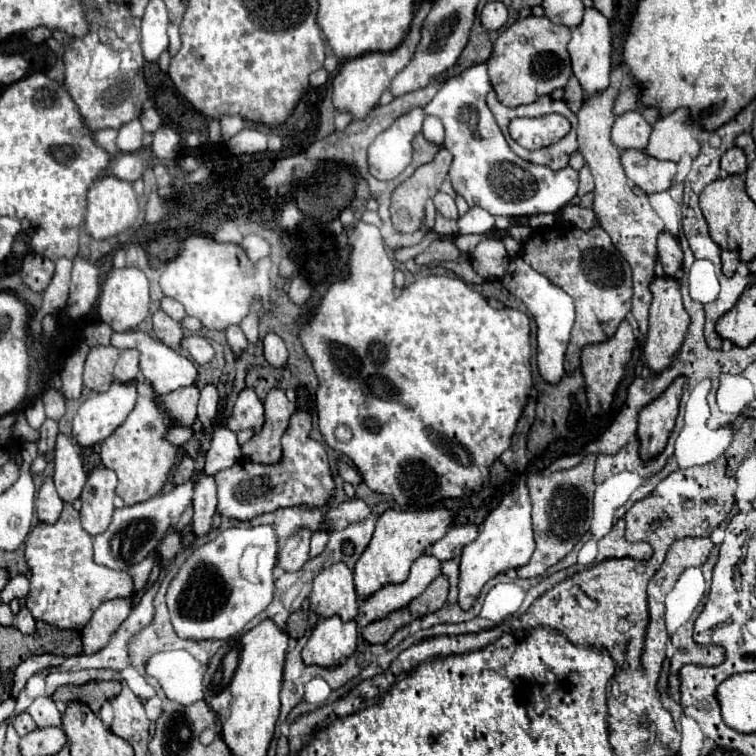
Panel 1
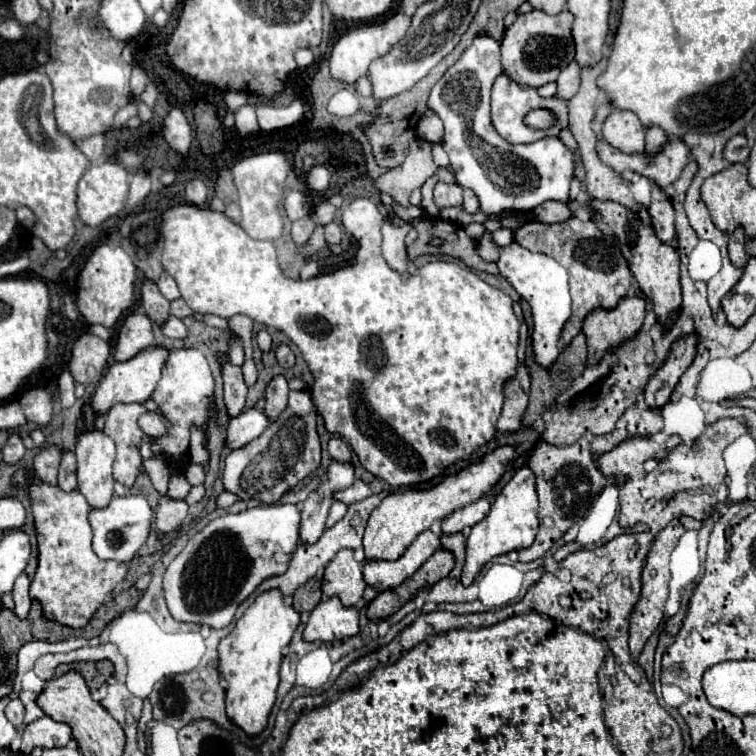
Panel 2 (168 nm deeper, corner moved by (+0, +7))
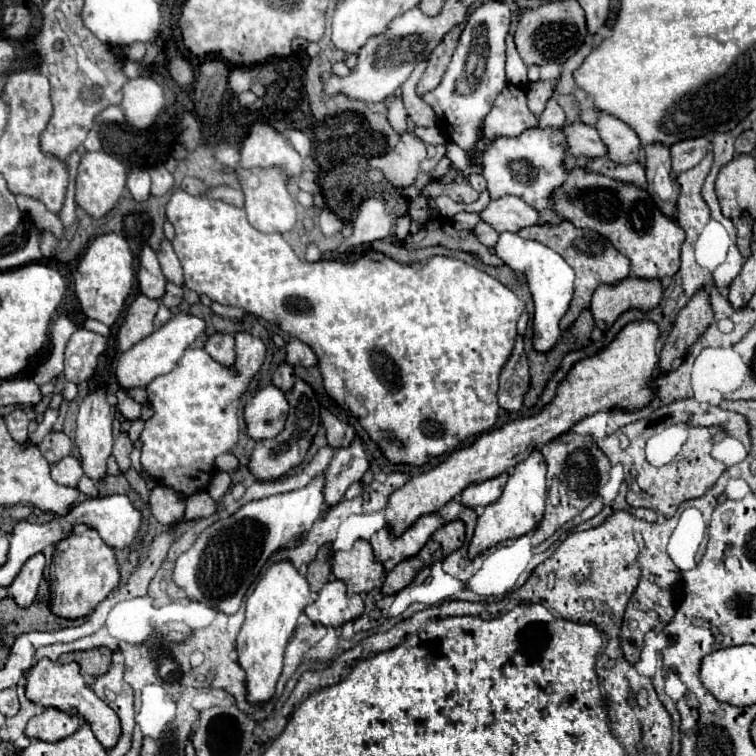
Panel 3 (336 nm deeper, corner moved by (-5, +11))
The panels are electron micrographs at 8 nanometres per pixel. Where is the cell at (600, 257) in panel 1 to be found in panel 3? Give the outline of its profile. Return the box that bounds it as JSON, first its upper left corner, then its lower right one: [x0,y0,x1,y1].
[518,222,630,330]

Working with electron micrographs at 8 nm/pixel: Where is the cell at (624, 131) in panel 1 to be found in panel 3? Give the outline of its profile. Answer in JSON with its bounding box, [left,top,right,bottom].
[594,114,640,164]

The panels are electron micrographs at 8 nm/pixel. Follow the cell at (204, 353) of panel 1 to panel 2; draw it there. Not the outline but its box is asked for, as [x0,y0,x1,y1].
[161,316,187,340]

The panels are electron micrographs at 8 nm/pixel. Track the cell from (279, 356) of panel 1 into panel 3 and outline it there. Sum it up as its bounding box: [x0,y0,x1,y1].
[286,340,318,368]

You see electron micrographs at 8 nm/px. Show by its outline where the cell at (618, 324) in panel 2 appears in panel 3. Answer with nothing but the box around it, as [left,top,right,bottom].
[590,278,662,330]

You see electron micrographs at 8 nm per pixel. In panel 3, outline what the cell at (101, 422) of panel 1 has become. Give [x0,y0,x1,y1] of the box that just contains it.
[116,312,206,388]

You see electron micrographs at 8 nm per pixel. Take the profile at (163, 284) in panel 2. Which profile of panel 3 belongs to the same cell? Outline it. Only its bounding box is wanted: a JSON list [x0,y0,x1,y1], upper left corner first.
[158,238,184,286]

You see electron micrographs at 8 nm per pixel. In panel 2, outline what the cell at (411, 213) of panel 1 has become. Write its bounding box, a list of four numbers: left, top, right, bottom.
[375,140,437,206]

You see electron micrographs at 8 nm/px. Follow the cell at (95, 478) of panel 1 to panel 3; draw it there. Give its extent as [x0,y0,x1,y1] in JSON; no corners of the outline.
[76,388,112,482]

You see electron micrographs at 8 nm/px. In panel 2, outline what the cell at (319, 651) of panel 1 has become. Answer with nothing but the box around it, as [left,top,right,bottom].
[303,598,359,642]

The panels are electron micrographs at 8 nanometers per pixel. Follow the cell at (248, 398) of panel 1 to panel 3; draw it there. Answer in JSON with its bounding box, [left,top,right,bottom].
[204,334,234,366]

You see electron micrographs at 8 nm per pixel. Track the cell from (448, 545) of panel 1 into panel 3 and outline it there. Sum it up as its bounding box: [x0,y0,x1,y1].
[462,472,508,508]

